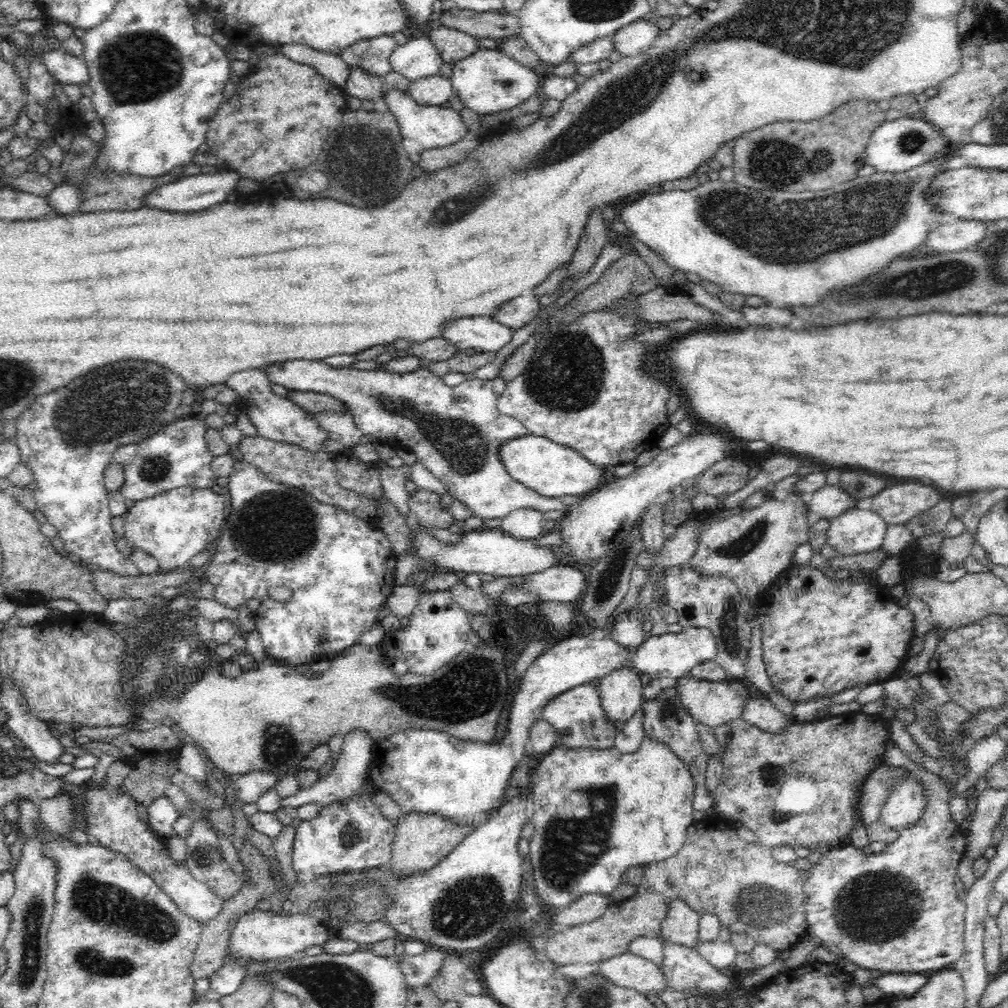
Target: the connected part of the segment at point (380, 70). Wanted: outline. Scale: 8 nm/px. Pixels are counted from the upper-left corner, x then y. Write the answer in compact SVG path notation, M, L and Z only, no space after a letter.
M392 35L358 40L340 50L340 56L350 65L363 68L372 75L386 75L391 71L390 55L398 46Z

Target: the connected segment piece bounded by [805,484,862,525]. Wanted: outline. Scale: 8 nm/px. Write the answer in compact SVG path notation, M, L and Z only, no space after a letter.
M824 485L820 490L813 492L807 498L806 508L810 524L817 520L840 516L858 506L862 498L855 498L844 492L838 485Z

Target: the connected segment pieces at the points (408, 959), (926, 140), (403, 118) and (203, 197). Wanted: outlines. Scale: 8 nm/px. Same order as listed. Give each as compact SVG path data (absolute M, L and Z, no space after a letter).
M429 946L419 955L407 955L404 953L400 958L400 970L404 973L406 979L407 993L413 991L416 987L429 985L434 975L443 965L444 957L447 953L441 952L440 949Z
M904 115L893 121L885 120L871 134L866 148L865 164L877 172L900 173L911 170L920 164L928 163L951 148L945 136L928 121L916 120L916 116Z
M391 90L382 98L395 116L402 136L417 141L424 149L442 148L461 141L468 132L468 126L464 123L460 113L452 107L422 106L412 100L407 91Z
M221 170L215 174L198 174L197 176L188 176L174 179L170 184L164 184L156 190L152 190L145 196L143 203L148 209L168 210L168 212L194 212L208 208L212 204L224 202L226 196L233 193L234 186L242 180L242 177L235 171Z

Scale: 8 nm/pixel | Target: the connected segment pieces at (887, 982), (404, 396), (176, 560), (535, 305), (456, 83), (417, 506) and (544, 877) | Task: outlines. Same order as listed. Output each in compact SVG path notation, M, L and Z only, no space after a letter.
M896 972L874 978L869 984L877 986L887 996L909 997L918 992L929 979L931 972Z
M286 360L280 364L266 364L260 366L268 373L271 384L278 384L290 391L319 392L329 394L350 407L355 424L362 435L370 435L374 439L383 440L401 454L420 462L444 482L449 500L458 499L472 511L472 516L482 520L508 516L509 512L518 508L529 508L538 512L560 510L563 515L570 512L575 505L564 505L558 498L548 498L523 484L516 482L506 472L499 457L500 445L507 440L514 440L528 435L526 427L520 421L503 416L497 407L497 397L492 391L492 380L481 380L470 375L455 387L449 387L437 374L430 372L425 365L416 371L403 374L389 371L358 370L357 368L332 368L324 364L323 360Z
M178 487L144 500L123 514L125 538L151 554L159 562L162 573L187 566L189 560L214 542L222 530L226 516L226 500L210 488Z
M524 291L520 296L499 306L499 309L490 317L494 322L498 321L516 331L530 322L542 307L544 305L541 305L532 291Z
M480 48L468 58L458 60L453 66L451 81L453 89L465 106L481 116L510 110L526 102L530 96L539 94L542 83L533 68L526 68L495 48Z
M423 488L410 495L410 511L416 515L419 526L430 533L432 529L447 529L455 520L449 503L441 504L442 495Z
M644 736L634 753L623 754L615 747L572 749L557 746L542 756L530 780L534 830L529 838L533 886L542 903L568 908L583 894L611 894L631 866L674 856L684 844L688 827L696 822L692 817L693 778L680 756L649 736Z

